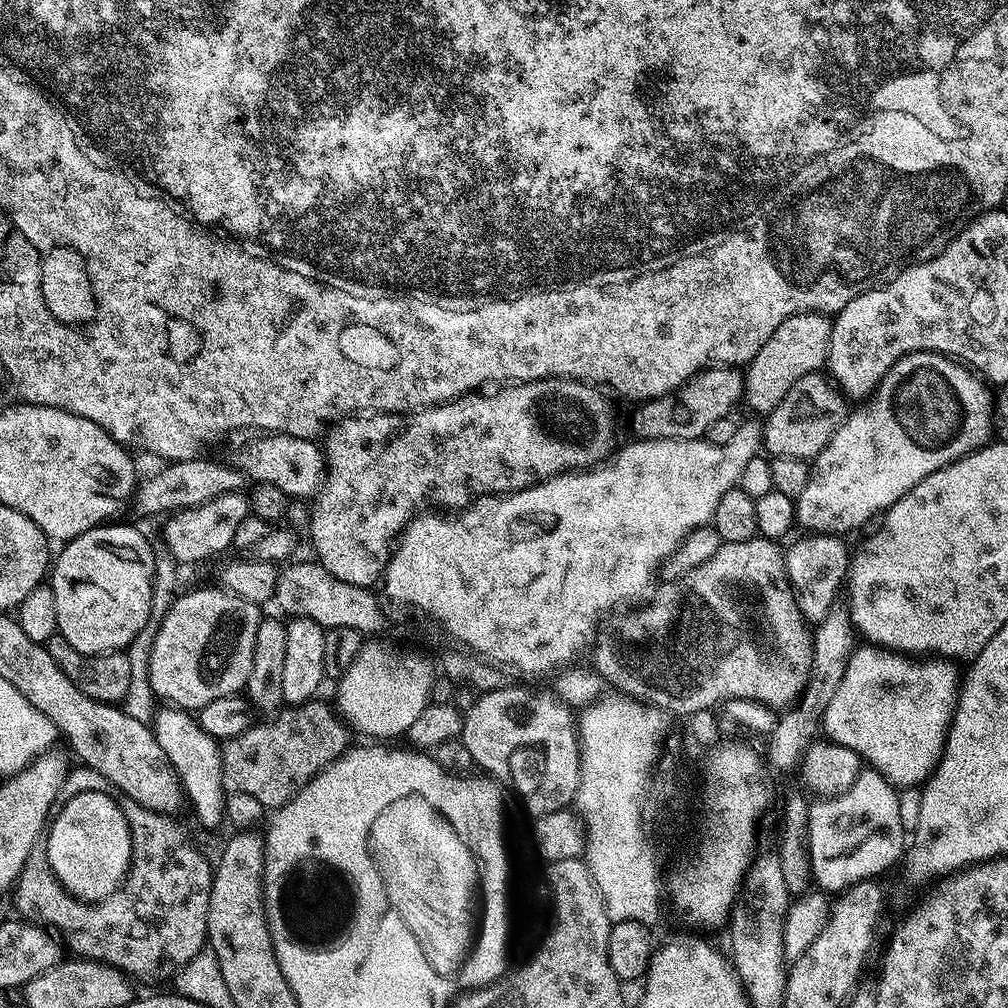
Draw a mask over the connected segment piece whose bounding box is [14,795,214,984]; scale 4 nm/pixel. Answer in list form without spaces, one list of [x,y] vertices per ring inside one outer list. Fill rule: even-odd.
[[[121,795],[118,801],[132,832],[131,871],[120,891],[100,903],[87,904],[73,898],[60,900],[62,887],[51,870],[50,862],[44,854],[33,854],[26,861],[14,885],[16,908],[20,911],[17,913],[31,923],[59,933],[73,957],[108,964],[136,982],[141,980],[144,984],[160,984],[163,980],[171,981],[176,973],[205,951],[208,938],[206,910],[210,906],[214,868],[210,860],[208,864],[207,858],[200,853],[191,834],[174,817],[168,816],[172,814],[147,808],[126,795]]]

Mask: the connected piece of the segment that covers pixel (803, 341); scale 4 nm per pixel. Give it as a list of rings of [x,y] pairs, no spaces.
[[[803,312],[797,316],[786,318],[774,334],[754,354],[754,358],[746,366],[743,373],[744,393],[743,403],[749,404],[756,412],[767,414],[786,398],[790,386],[798,382],[811,372],[820,372],[825,367],[828,359],[828,343],[832,333],[832,320],[827,315],[818,312]]]

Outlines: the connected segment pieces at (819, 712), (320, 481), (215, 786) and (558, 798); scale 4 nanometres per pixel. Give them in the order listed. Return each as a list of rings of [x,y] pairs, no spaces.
[[[833,607],[822,623],[815,625],[812,637],[812,675],[799,692],[795,703],[779,713],[774,730],[767,737],[768,760],[774,767],[788,772],[795,764],[797,767],[803,761],[804,753],[813,743],[812,735],[821,731],[826,706],[830,706],[830,698],[834,698],[834,690],[838,690],[838,682],[842,682],[848,659],[857,647],[858,640],[855,639],[857,637],[847,607]]]
[[[264,434],[259,437],[238,461],[245,477],[261,484],[278,486],[290,498],[296,496],[315,497],[326,480],[326,456],[316,440],[303,440],[283,434]]]
[[[171,706],[161,707],[156,716],[154,735],[158,746],[166,750],[166,758],[170,758],[170,766],[174,766],[176,779],[180,782],[183,795],[188,795],[192,808],[196,811],[196,820],[204,828],[216,828],[225,823],[224,778],[222,776],[223,760],[220,757],[221,745],[206,730],[202,730],[199,719],[183,708]]]
[[[496,686],[485,696],[480,696],[468,712],[463,713],[464,725],[459,739],[464,740],[464,748],[468,756],[480,768],[485,768],[487,775],[495,780],[497,785],[505,789],[513,788],[518,799],[524,803],[524,808],[532,818],[554,816],[565,811],[567,804],[576,799],[578,782],[580,781],[580,733],[578,720],[573,709],[555,695],[540,696],[532,704],[532,713],[525,720],[515,720],[512,717],[512,692],[505,686]]]

